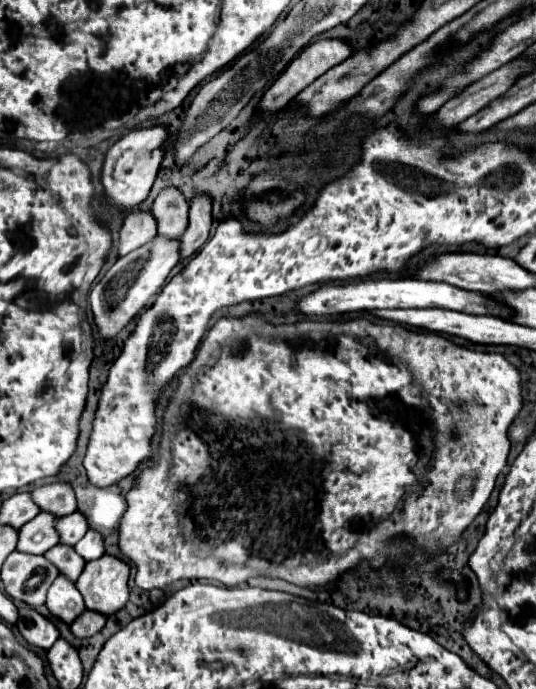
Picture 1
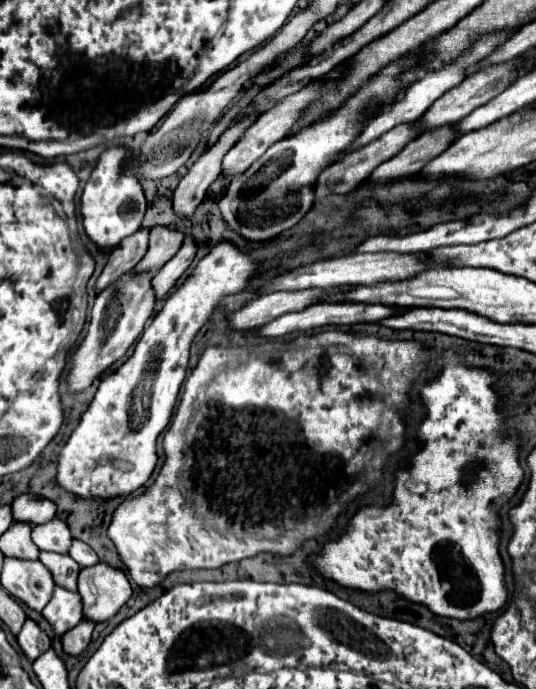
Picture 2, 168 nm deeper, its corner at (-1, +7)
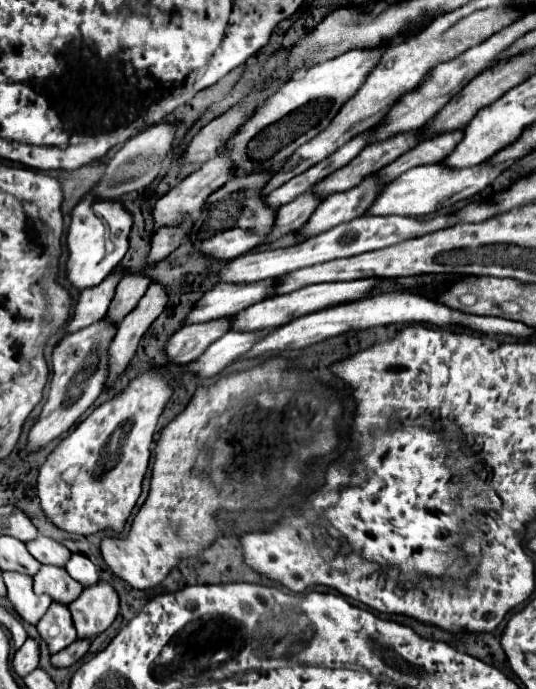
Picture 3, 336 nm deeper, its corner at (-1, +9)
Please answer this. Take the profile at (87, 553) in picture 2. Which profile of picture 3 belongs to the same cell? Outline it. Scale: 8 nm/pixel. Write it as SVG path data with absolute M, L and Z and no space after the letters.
M73 553L71 559L67 561L65 569L67 569L67 573L69 573L73 579L77 579L83 587L89 587L89 585L93 585L93 583L99 581L97 567L93 565L93 561L91 561L89 557L85 557L85 555L81 555L81 553Z

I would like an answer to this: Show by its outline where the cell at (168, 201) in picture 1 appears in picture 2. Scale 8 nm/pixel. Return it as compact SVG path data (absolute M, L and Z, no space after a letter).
M153 227L149 233L149 251L135 265L135 273L147 273L147 271L161 269L171 257L175 257L181 243L183 243L183 233L165 229L165 227Z

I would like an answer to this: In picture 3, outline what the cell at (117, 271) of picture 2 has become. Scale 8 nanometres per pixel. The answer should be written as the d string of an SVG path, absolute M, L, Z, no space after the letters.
M113 269L99 285L93 285L91 289L81 291L73 317L65 327L65 335L75 333L107 315L111 297L115 297L115 285L119 285L121 277L123 277L123 273L119 269Z

